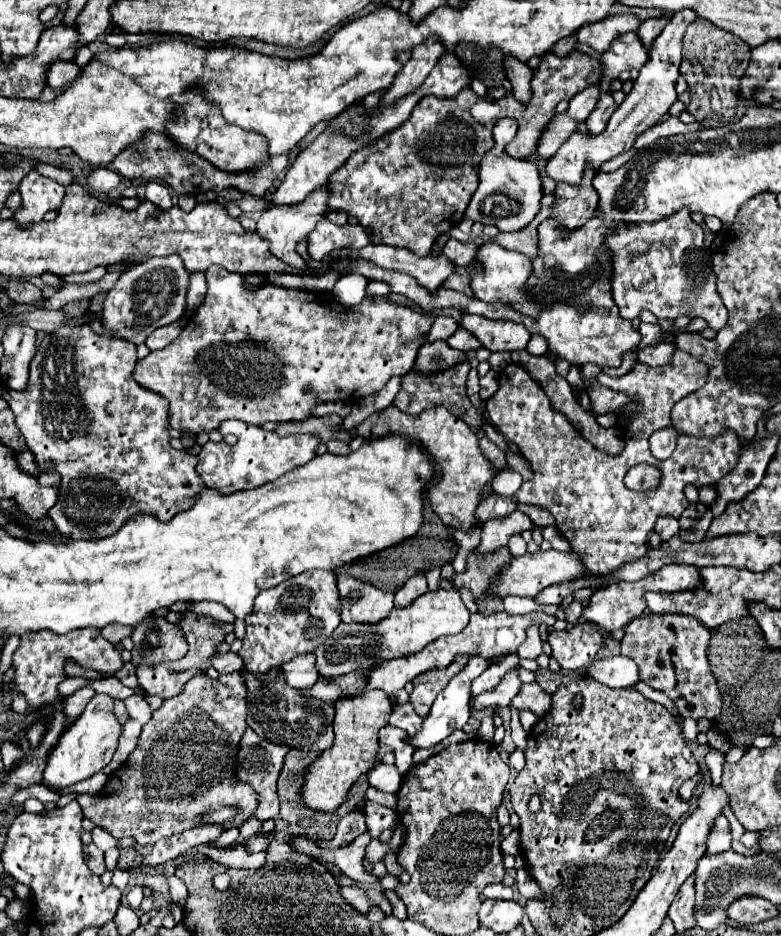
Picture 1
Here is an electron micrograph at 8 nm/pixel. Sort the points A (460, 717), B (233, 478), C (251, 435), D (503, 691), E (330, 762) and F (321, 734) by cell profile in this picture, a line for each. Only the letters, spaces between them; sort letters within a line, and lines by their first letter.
A
B C
D
E
F

